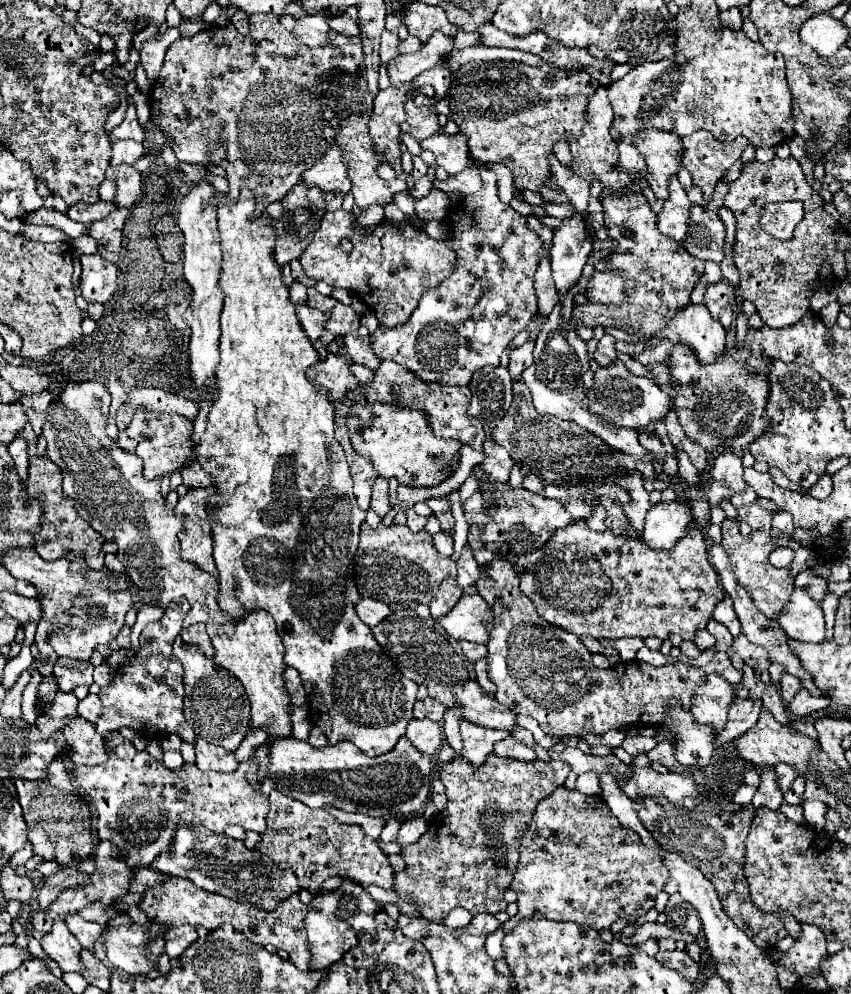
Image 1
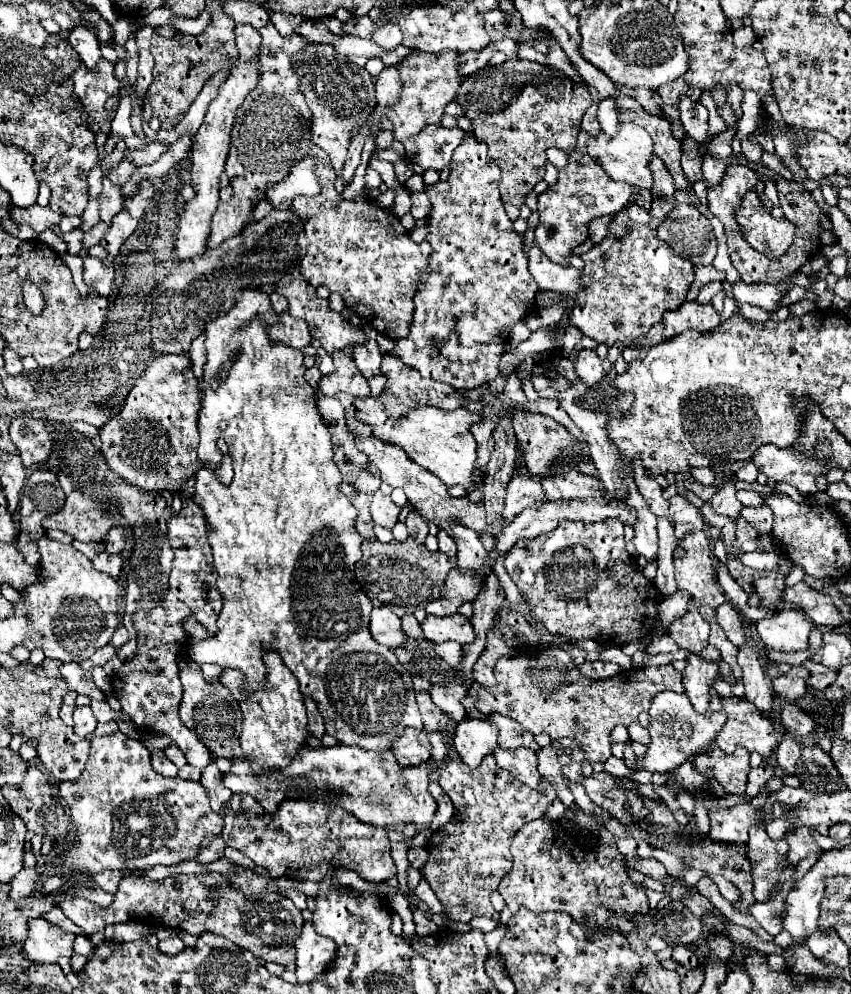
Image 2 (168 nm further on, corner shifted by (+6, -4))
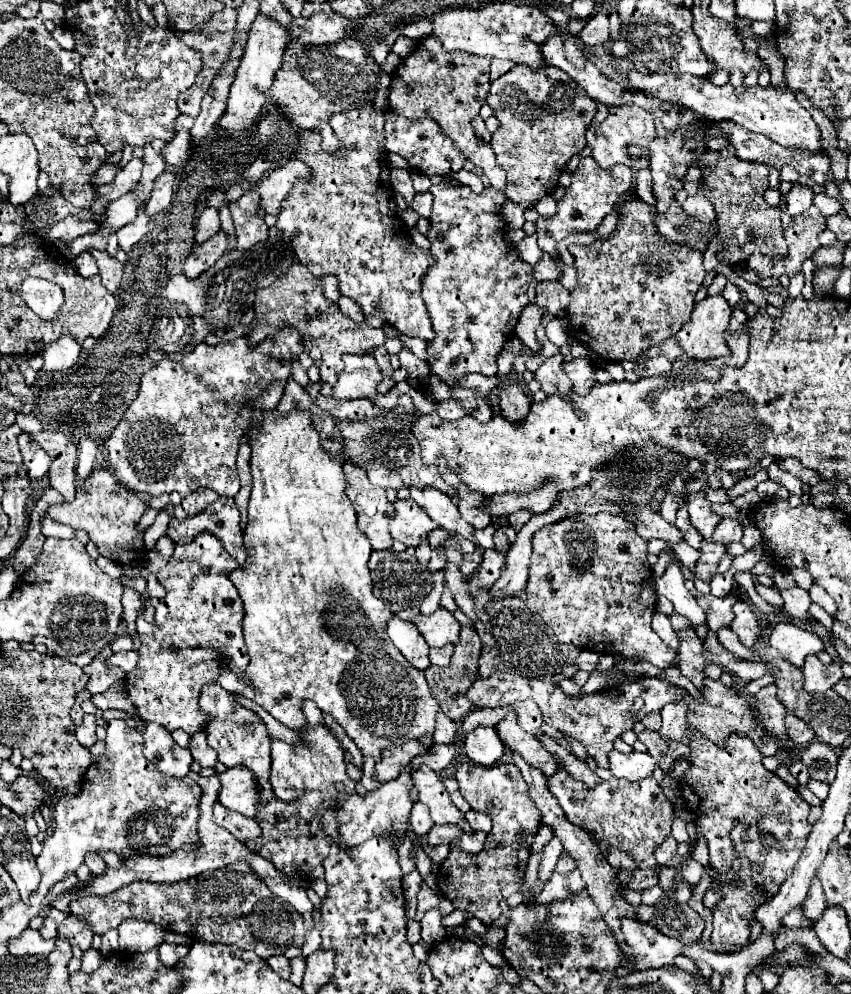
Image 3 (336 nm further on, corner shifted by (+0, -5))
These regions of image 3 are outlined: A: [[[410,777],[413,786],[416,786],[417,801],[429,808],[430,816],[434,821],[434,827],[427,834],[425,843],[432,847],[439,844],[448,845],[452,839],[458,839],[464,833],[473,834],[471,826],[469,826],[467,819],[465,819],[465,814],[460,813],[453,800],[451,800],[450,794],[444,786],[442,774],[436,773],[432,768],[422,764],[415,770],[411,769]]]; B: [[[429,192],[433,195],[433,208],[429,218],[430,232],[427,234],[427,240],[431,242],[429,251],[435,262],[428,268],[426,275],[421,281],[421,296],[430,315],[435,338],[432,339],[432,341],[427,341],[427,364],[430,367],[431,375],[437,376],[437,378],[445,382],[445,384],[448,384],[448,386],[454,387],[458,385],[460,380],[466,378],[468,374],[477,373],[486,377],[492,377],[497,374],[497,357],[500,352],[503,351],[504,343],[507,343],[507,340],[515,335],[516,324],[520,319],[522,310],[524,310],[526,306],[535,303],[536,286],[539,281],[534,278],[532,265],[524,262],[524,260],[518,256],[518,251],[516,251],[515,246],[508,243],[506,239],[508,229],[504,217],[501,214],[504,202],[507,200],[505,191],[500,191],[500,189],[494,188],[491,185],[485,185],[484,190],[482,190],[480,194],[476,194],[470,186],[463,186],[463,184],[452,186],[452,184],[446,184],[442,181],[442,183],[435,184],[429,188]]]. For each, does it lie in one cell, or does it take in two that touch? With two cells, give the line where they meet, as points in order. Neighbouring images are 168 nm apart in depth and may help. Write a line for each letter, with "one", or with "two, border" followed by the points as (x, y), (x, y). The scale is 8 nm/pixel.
A: two, border (434, 825), (454, 823), (465, 832)
B: one

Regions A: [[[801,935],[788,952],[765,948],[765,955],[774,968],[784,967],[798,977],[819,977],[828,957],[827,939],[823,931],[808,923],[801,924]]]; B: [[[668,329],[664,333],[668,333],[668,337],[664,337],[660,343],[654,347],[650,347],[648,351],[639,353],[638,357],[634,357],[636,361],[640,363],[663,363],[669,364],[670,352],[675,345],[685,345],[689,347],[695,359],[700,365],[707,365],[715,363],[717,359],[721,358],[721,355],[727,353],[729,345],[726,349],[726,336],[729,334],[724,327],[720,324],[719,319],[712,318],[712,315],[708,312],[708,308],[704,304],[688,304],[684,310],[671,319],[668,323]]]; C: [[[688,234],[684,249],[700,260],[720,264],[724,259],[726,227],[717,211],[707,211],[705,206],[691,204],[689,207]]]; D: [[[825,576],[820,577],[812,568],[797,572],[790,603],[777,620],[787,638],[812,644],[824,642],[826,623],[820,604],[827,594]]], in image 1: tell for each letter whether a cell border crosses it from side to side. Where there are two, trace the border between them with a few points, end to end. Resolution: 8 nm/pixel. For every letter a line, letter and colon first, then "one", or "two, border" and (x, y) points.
A: one
B: one
C: one
D: two, border (795, 588), (801, 586), (820, 603)

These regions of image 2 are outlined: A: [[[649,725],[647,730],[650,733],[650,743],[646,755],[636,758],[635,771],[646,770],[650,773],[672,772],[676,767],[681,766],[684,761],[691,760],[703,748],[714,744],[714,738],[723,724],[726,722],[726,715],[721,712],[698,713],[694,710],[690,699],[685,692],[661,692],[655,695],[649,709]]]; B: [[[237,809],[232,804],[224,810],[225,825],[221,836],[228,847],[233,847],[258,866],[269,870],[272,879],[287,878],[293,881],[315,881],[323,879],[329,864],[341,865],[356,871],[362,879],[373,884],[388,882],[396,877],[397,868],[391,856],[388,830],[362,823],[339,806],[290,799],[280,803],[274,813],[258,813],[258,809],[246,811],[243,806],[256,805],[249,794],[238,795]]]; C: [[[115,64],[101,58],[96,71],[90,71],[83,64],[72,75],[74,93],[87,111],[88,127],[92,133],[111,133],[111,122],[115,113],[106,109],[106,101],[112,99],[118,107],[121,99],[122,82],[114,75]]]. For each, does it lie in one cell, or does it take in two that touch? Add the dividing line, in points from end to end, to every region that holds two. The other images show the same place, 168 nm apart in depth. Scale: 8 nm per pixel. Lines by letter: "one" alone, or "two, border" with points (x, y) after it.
A: one
B: one
C: one

